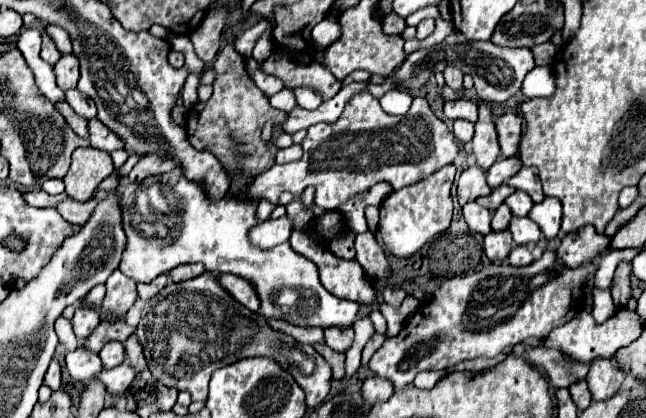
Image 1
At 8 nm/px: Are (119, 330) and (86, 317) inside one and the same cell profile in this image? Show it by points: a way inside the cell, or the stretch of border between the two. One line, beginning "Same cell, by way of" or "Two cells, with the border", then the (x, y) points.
Two cells, with the border (81, 344), (82, 340), (89, 337), (104, 318)

